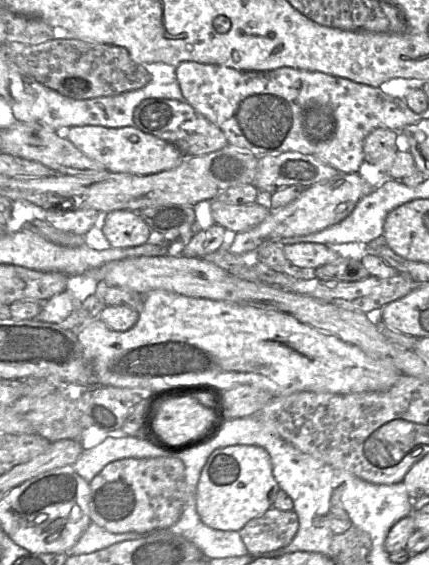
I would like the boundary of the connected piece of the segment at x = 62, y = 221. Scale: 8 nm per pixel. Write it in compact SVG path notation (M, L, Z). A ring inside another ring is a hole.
M54 207L47 210L45 221L60 231L84 236L95 225L98 215L98 211L90 208L64 212Z

